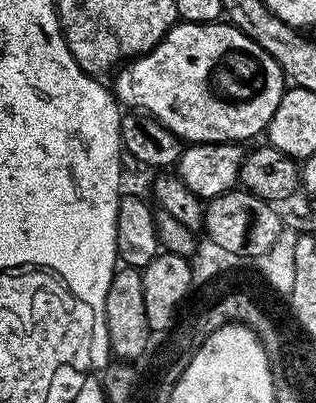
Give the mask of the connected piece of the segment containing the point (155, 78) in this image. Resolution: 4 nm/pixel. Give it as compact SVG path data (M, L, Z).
M223 20L180 21L161 41L141 57L119 66L114 96L121 106L148 113L184 143L230 141L245 143L267 130L286 88L286 78L278 63L250 35Z

